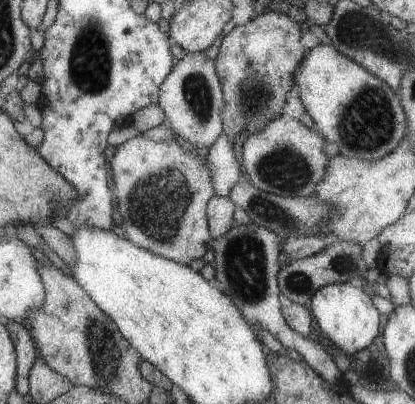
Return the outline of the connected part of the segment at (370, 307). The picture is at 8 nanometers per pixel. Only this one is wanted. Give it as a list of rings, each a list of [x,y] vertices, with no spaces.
[[[334,283],[318,289],[311,298],[310,311],[328,340],[348,357],[370,346],[380,330],[379,312],[372,296],[351,283]]]

